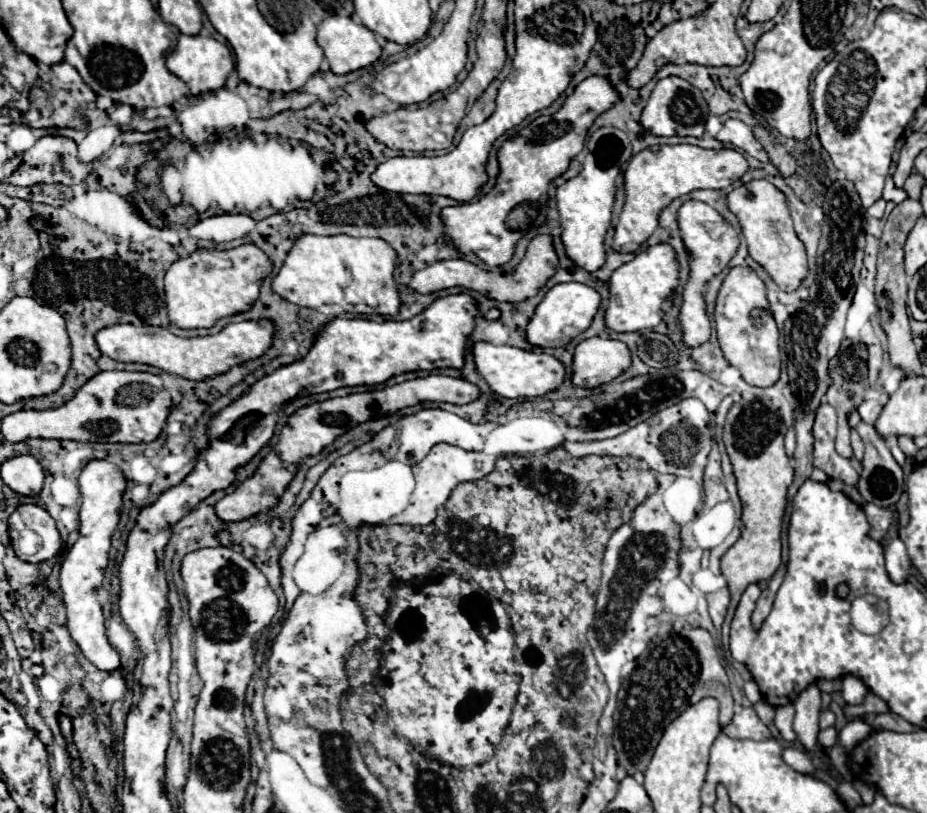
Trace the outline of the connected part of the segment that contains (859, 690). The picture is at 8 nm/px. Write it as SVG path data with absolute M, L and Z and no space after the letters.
M856 676L842 678L842 696L848 704L860 704L864 700L866 692L868 692L868 688L860 678L856 678Z

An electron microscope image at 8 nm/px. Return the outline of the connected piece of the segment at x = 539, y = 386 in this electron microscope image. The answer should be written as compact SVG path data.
M476 342L472 346L472 356L476 370L486 380L490 390L504 398L536 398L558 388L564 380L562 362L548 354L526 352L512 346L494 346L490 342Z

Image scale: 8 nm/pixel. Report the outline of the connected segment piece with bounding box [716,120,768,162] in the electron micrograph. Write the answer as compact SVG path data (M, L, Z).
M728 120L728 122L724 122L724 128L718 132L716 140L724 142L724 144L730 144L730 146L734 146L738 150L744 150L746 154L754 156L760 162L768 162L768 154L764 152L764 148L760 146L760 142L754 138L750 126L746 126L740 120Z

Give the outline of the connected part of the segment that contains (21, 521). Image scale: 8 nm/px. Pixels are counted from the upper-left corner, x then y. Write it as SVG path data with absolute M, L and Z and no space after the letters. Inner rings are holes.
M22 504L8 518L8 532L10 532L10 540L12 540L14 550L18 546L20 530L38 534L42 540L42 546L38 548L36 554L16 554L18 558L22 558L26 562L44 562L44 560L52 558L62 546L62 538L58 534L54 518L44 508L40 508L36 504Z

